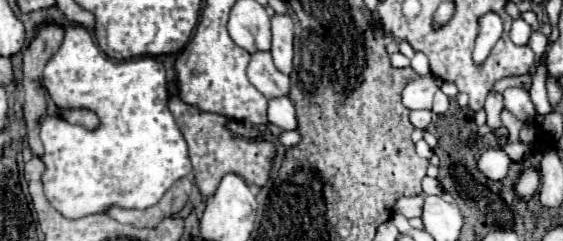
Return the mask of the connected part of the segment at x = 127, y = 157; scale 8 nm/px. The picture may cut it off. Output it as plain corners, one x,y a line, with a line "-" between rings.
68,24
64,42
44,68
44,88
62,108
88,108
100,118
96,130
64,122
58,116
46,116
40,126
44,142
44,194
48,202
66,218
78,220
88,214
108,212
112,206
144,210
154,206
164,192
178,180
192,174
188,146
168,110
168,78
162,74
162,62
154,58
136,58
114,62
94,42
92,34
80,24

